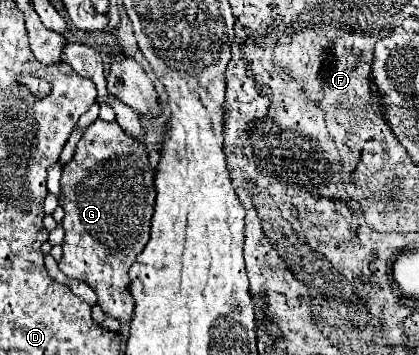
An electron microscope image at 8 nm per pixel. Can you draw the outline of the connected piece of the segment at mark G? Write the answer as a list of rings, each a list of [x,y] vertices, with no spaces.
[[[92,123],[76,153],[62,173],[64,193],[64,221],[66,231],[62,249],[64,257],[58,263],[66,277],[88,283],[96,295],[102,311],[120,323],[130,321],[134,299],[126,291],[130,279],[128,269],[136,255],[144,249],[150,235],[150,219],[156,201],[154,173],[148,163],[146,147],[128,137],[118,123]]]

